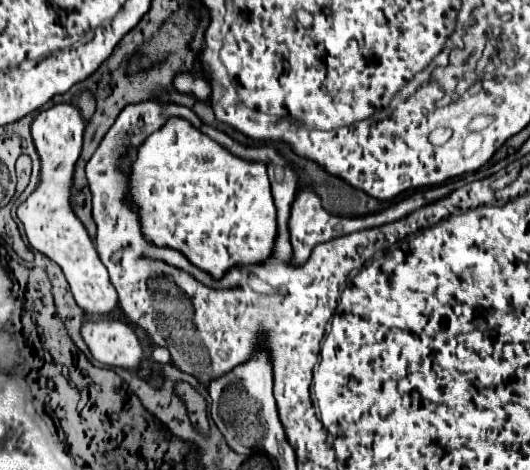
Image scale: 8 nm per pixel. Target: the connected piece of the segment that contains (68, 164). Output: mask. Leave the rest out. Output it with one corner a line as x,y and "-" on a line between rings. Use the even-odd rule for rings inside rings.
66,103
54,105
42,111
34,119
32,139
42,161
40,185
20,205
18,217
24,223
30,247
62,267
76,303
86,311
86,315
96,317
96,315
108,315
116,309
116,289
112,287
108,271
98,259
96,247
90,241
84,225
78,221
78,217
70,207
70,187
72,187
74,163
82,149
82,133
84,133
84,121
80,111

